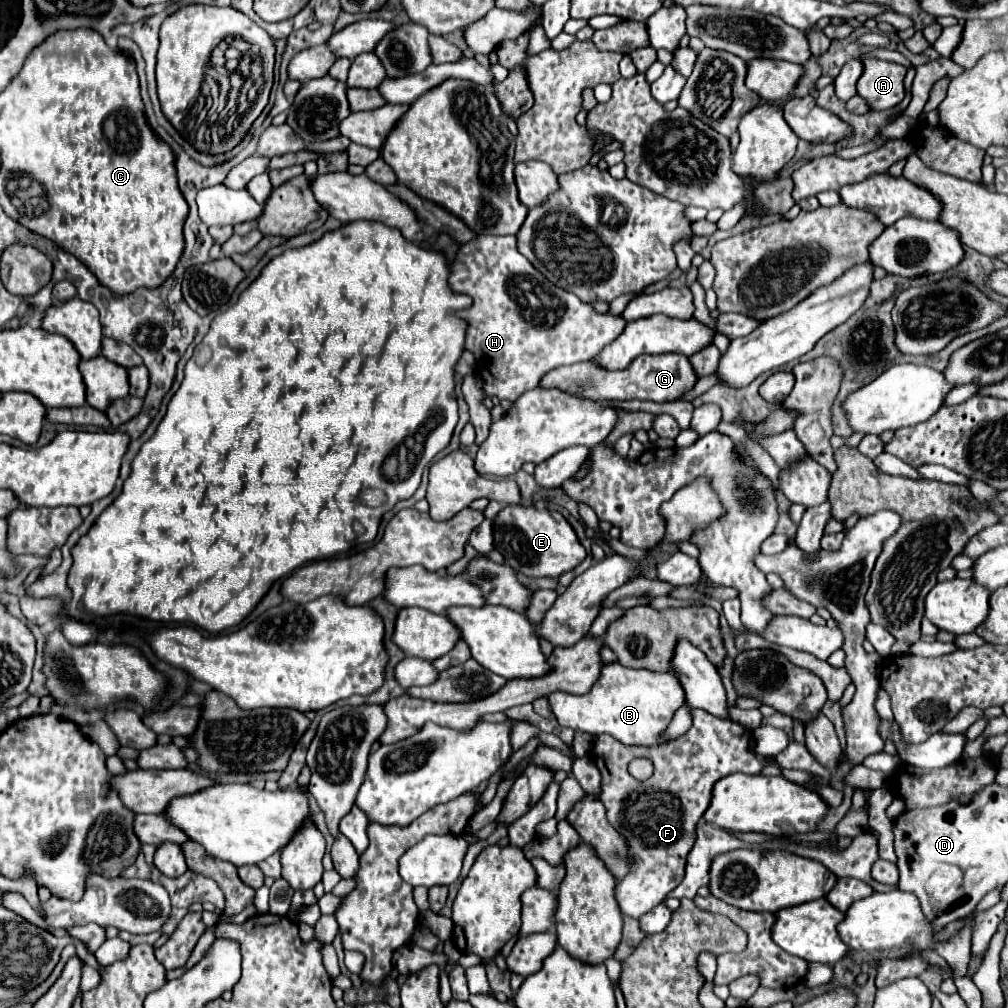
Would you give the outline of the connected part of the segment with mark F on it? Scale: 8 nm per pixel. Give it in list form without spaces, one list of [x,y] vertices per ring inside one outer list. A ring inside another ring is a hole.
[[[692,709],[692,729],[684,733],[682,737],[668,741],[662,747],[626,747],[618,743],[610,735],[598,735],[594,739],[594,747],[590,751],[590,759],[598,767],[602,781],[600,781],[600,793],[598,799],[606,807],[606,819],[610,825],[614,825],[620,835],[626,839],[628,845],[628,857],[630,857],[630,871],[626,873],[624,879],[620,879],[614,887],[614,897],[620,905],[620,911],[628,917],[638,919],[640,915],[648,913],[654,909],[658,903],[666,899],[666,895],[682,881],[684,877],[684,865],[686,857],[690,853],[690,847],[694,847],[696,839],[696,823],[704,815],[704,811],[710,805],[710,795],[712,787],[718,779],[730,775],[730,773],[760,773],[762,771],[762,761],[754,755],[750,749],[750,731],[744,729],[742,725],[726,719],[718,719],[702,709]],[[636,757],[646,757],[654,765],[654,773],[646,781],[636,781],[628,773],[628,763]]]

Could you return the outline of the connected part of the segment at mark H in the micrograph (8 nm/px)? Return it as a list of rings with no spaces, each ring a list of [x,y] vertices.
[[[478,235],[474,241],[462,245],[450,267],[448,283],[454,293],[472,297],[472,305],[460,313],[460,317],[464,315],[468,323],[464,349],[472,351],[478,365],[486,367],[492,377],[492,381],[482,383],[482,391],[486,397],[498,397],[508,401],[518,399],[524,391],[538,387],[546,371],[594,359],[608,343],[612,343],[624,331],[628,323],[626,319],[622,319],[622,315],[614,315],[610,311],[598,313],[594,305],[584,303],[574,293],[562,291],[560,287],[552,285],[528,263],[526,257],[518,253],[516,239],[512,235]]]

